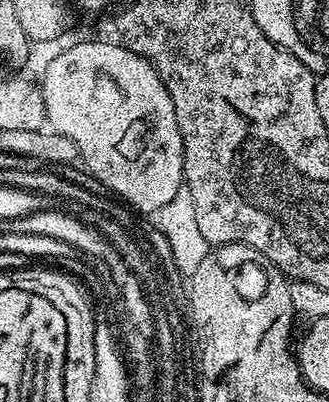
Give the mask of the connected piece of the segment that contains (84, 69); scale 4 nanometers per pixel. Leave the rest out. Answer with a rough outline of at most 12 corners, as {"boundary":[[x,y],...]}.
{"boundary":[[78,41],[40,88],[49,128],[143,215],[183,189],[148,59]]}

